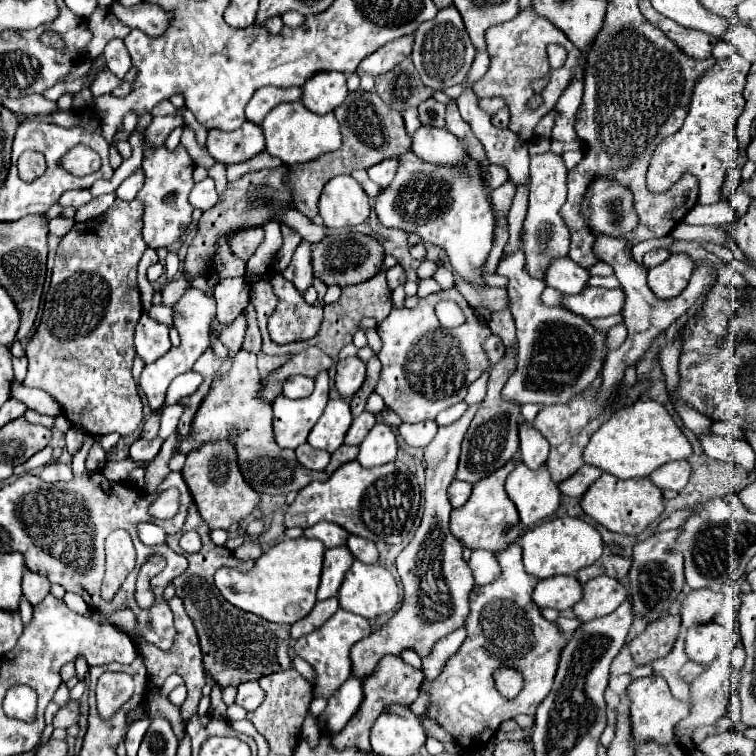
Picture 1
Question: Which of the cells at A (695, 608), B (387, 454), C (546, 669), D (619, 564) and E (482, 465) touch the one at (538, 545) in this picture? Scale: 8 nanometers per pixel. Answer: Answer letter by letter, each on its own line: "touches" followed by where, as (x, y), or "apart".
A: apart
B: apart
C: touches (523, 564)
D: touches (590, 564)
E: apart

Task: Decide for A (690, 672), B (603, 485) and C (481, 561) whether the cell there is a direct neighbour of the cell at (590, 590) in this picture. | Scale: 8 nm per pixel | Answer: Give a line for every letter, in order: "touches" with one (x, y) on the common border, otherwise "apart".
A: apart
B: apart
C: apart

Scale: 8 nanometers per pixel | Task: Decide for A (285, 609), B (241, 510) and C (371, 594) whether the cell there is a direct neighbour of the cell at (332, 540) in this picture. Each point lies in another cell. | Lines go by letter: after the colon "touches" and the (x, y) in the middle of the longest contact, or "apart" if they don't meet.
A: touches (316, 538)
B: apart
C: apart

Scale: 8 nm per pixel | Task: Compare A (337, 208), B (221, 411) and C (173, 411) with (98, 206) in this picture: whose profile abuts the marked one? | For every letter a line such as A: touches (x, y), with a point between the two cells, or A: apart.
A: apart
B: apart
C: apart

